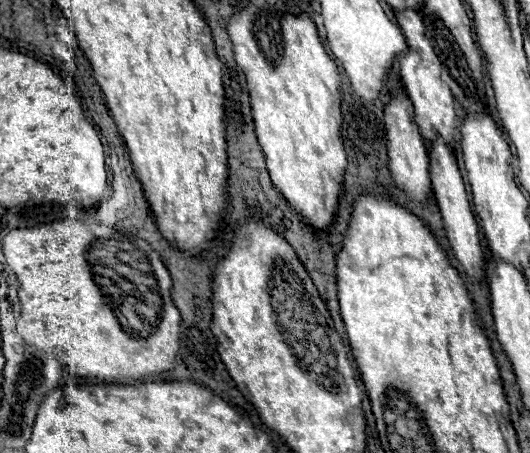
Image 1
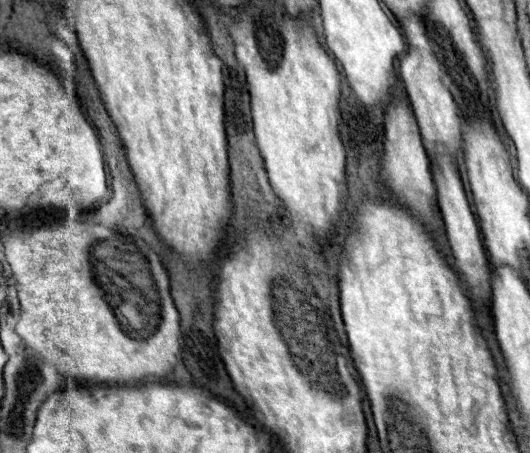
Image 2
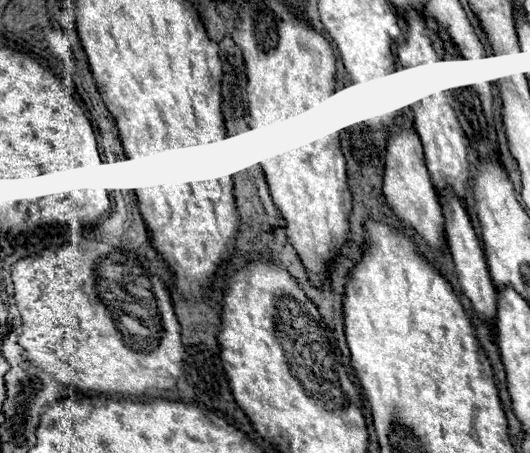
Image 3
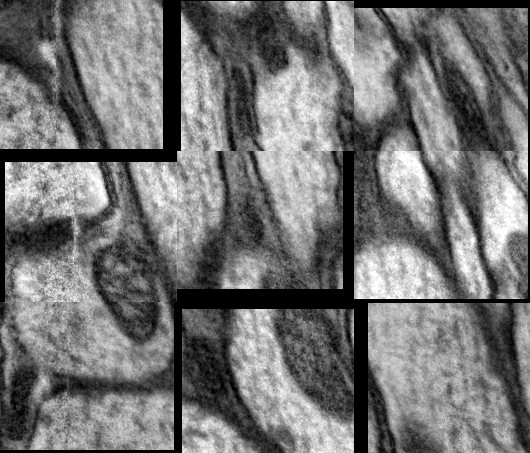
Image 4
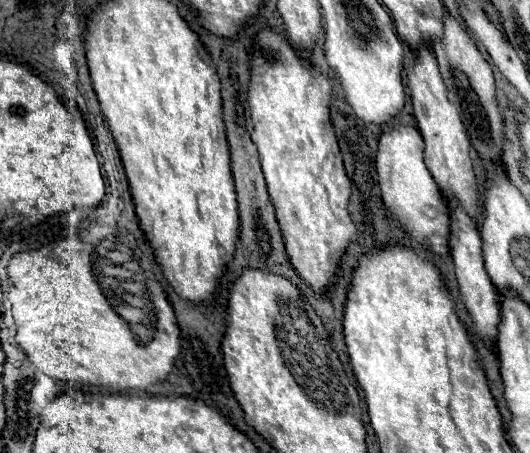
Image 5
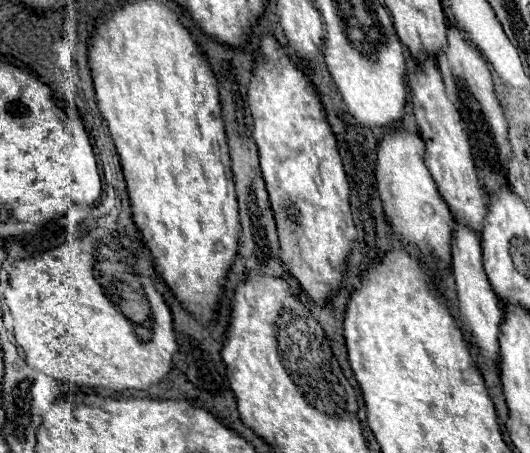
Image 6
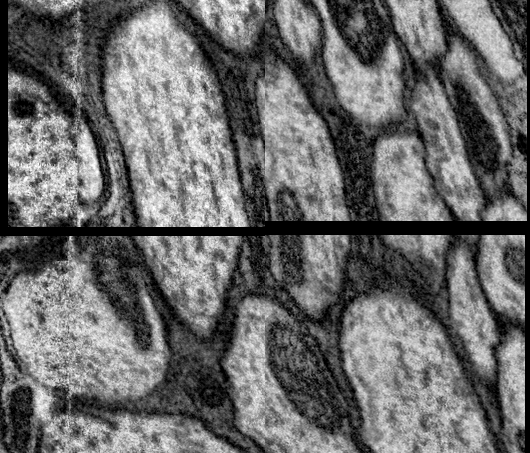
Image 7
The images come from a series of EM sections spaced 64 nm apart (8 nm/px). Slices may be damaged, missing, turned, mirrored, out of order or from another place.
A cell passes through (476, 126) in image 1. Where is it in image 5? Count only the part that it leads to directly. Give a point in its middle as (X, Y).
(506, 214)

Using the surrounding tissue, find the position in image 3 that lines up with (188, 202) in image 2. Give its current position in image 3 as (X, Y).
(191, 217)

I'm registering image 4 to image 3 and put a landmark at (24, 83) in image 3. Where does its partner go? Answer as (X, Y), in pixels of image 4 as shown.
(12, 89)

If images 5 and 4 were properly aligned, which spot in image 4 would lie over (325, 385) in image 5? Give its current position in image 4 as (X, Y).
(330, 391)

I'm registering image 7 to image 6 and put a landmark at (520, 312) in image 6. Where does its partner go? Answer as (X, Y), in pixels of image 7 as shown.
(514, 320)

